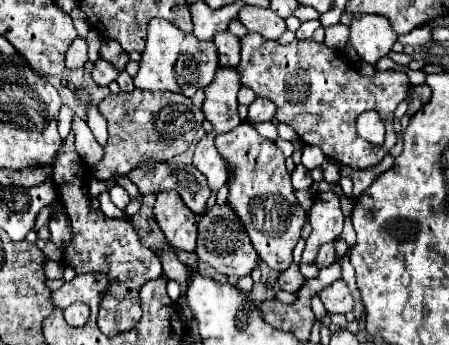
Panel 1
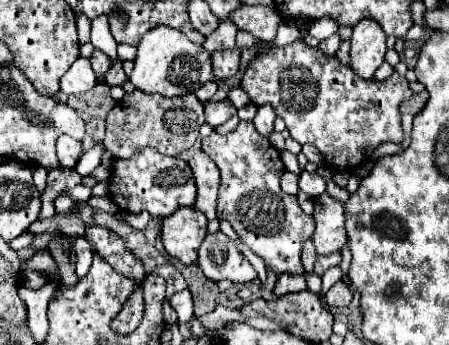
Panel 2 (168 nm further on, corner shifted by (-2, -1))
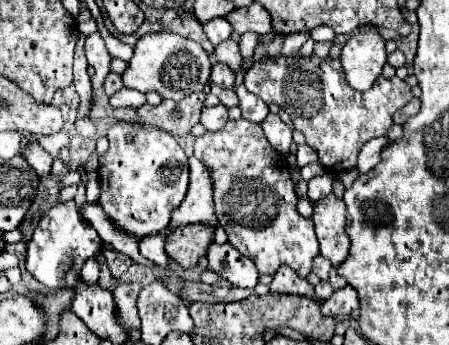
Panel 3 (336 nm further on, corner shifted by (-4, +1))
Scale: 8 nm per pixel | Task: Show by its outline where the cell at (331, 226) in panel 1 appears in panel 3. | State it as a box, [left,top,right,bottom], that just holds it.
[313,194,349,268]

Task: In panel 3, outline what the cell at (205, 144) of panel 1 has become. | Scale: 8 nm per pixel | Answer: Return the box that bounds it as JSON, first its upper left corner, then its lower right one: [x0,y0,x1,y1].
[169,156,217,228]

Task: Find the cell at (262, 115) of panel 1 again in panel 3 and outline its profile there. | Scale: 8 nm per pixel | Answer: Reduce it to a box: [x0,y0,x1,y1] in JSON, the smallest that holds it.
[261,114,293,154]

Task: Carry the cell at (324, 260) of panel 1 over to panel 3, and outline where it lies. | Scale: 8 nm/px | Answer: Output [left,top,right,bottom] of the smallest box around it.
[313,256,331,280]

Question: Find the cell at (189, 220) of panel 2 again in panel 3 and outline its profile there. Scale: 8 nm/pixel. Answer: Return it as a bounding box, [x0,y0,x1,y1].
[165,224,213,268]

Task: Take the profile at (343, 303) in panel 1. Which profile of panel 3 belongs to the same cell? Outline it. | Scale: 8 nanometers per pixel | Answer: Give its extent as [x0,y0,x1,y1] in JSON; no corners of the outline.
[321,286,359,316]

